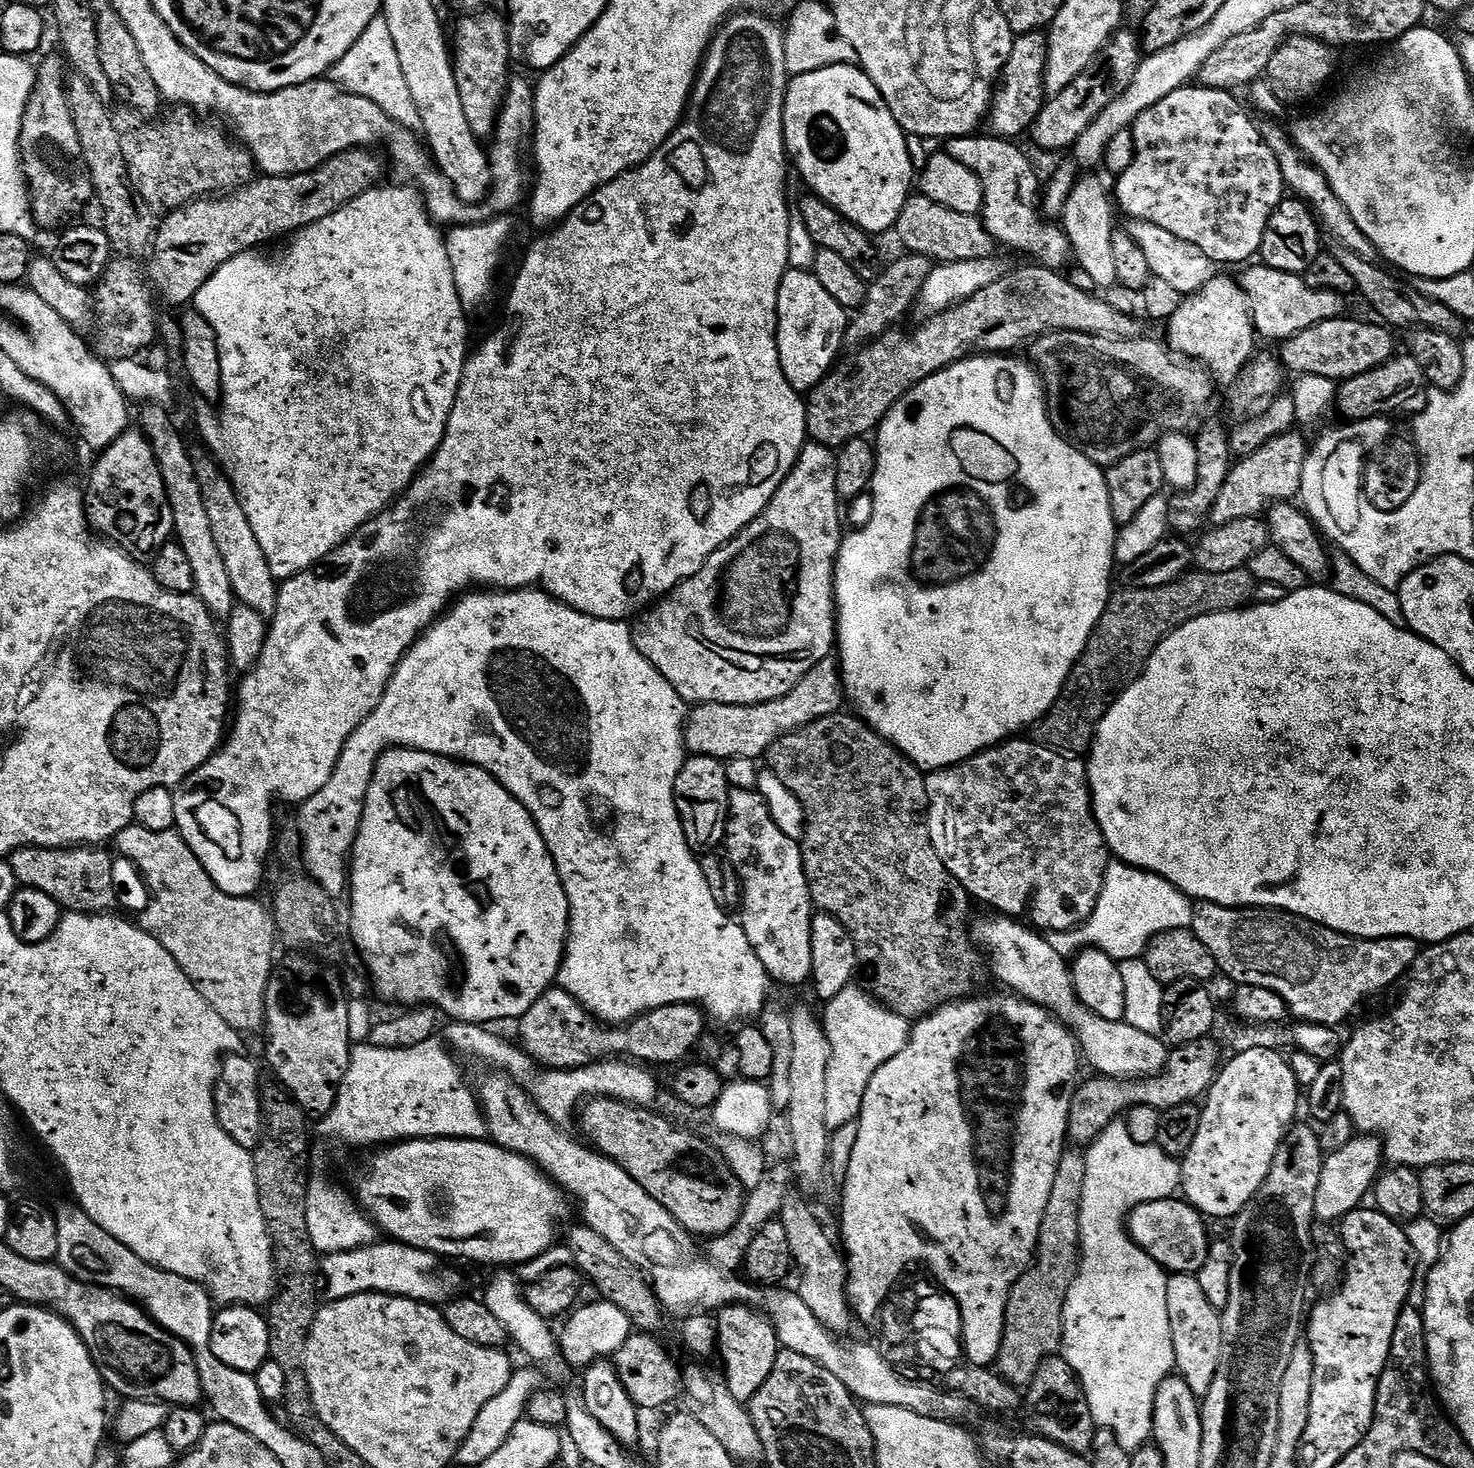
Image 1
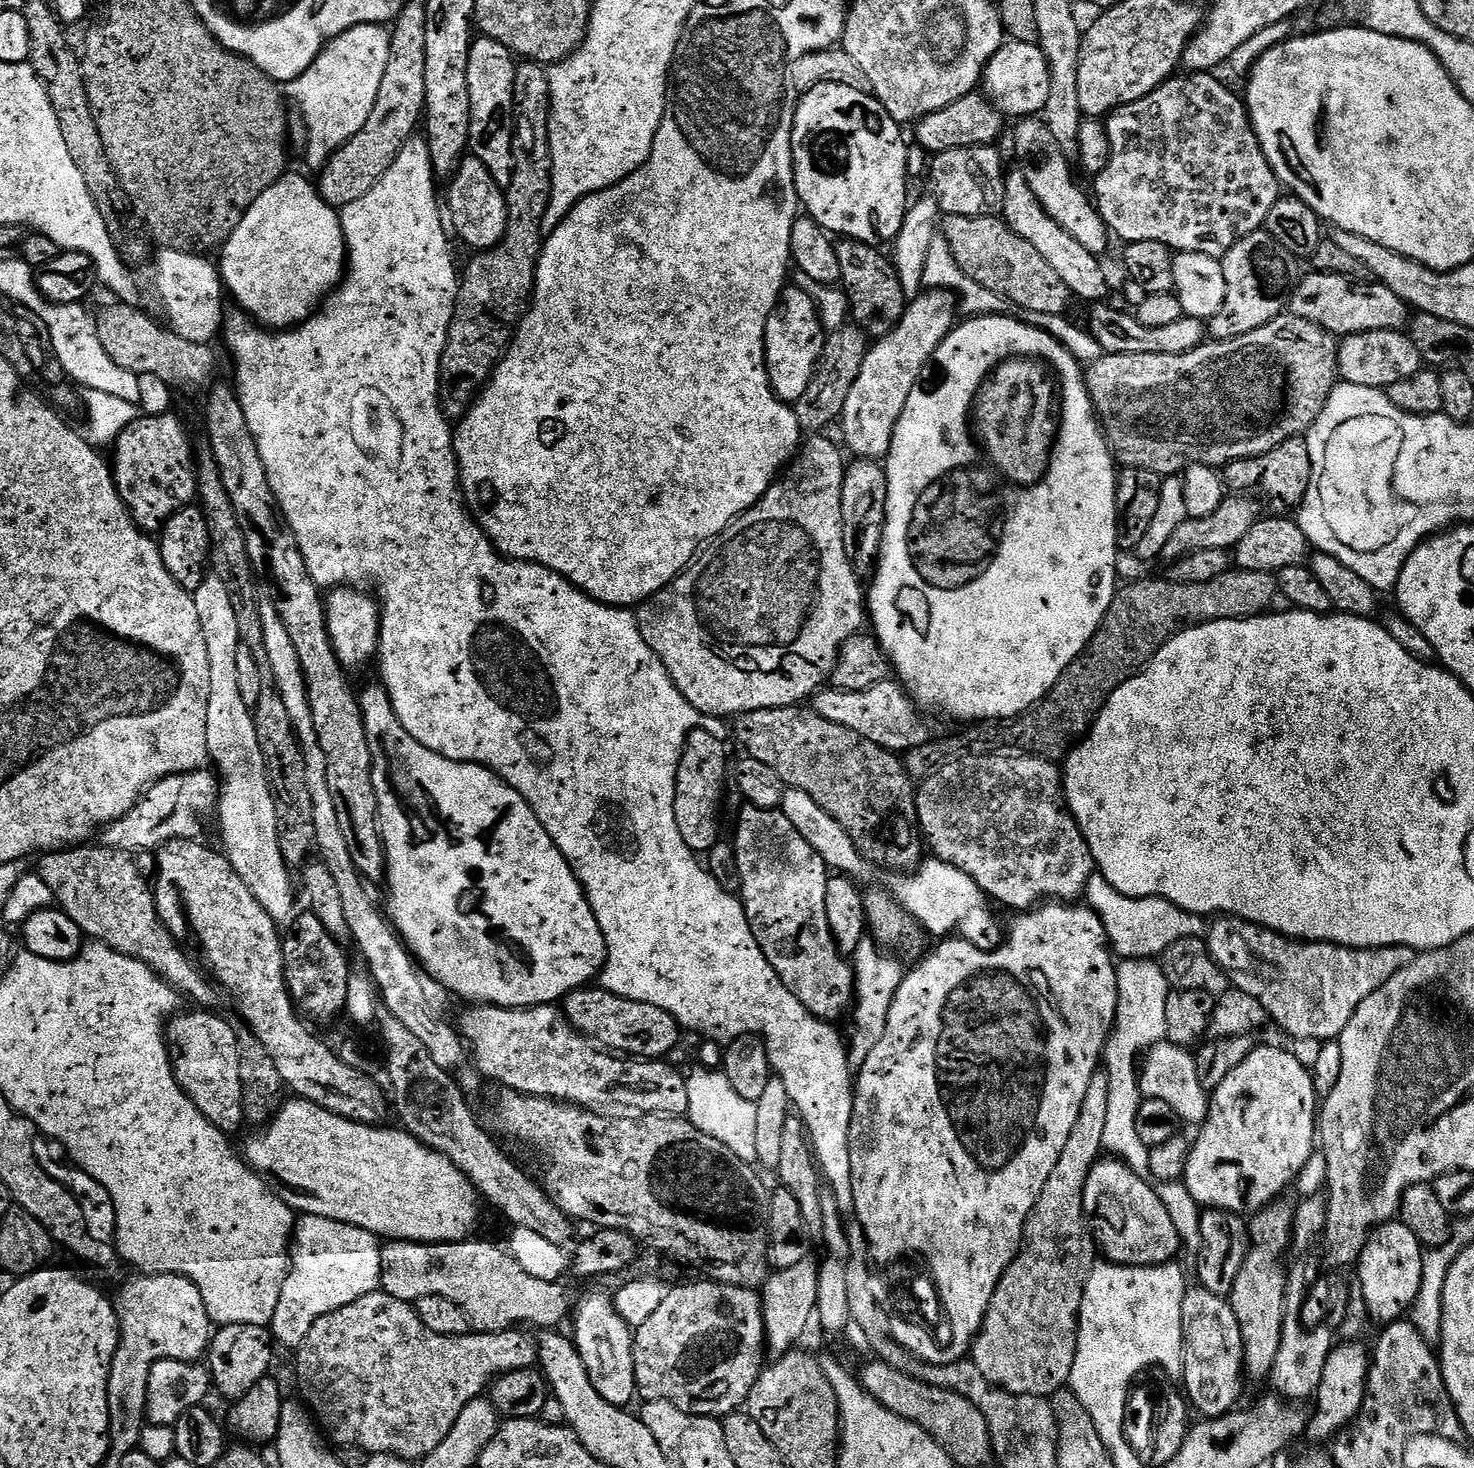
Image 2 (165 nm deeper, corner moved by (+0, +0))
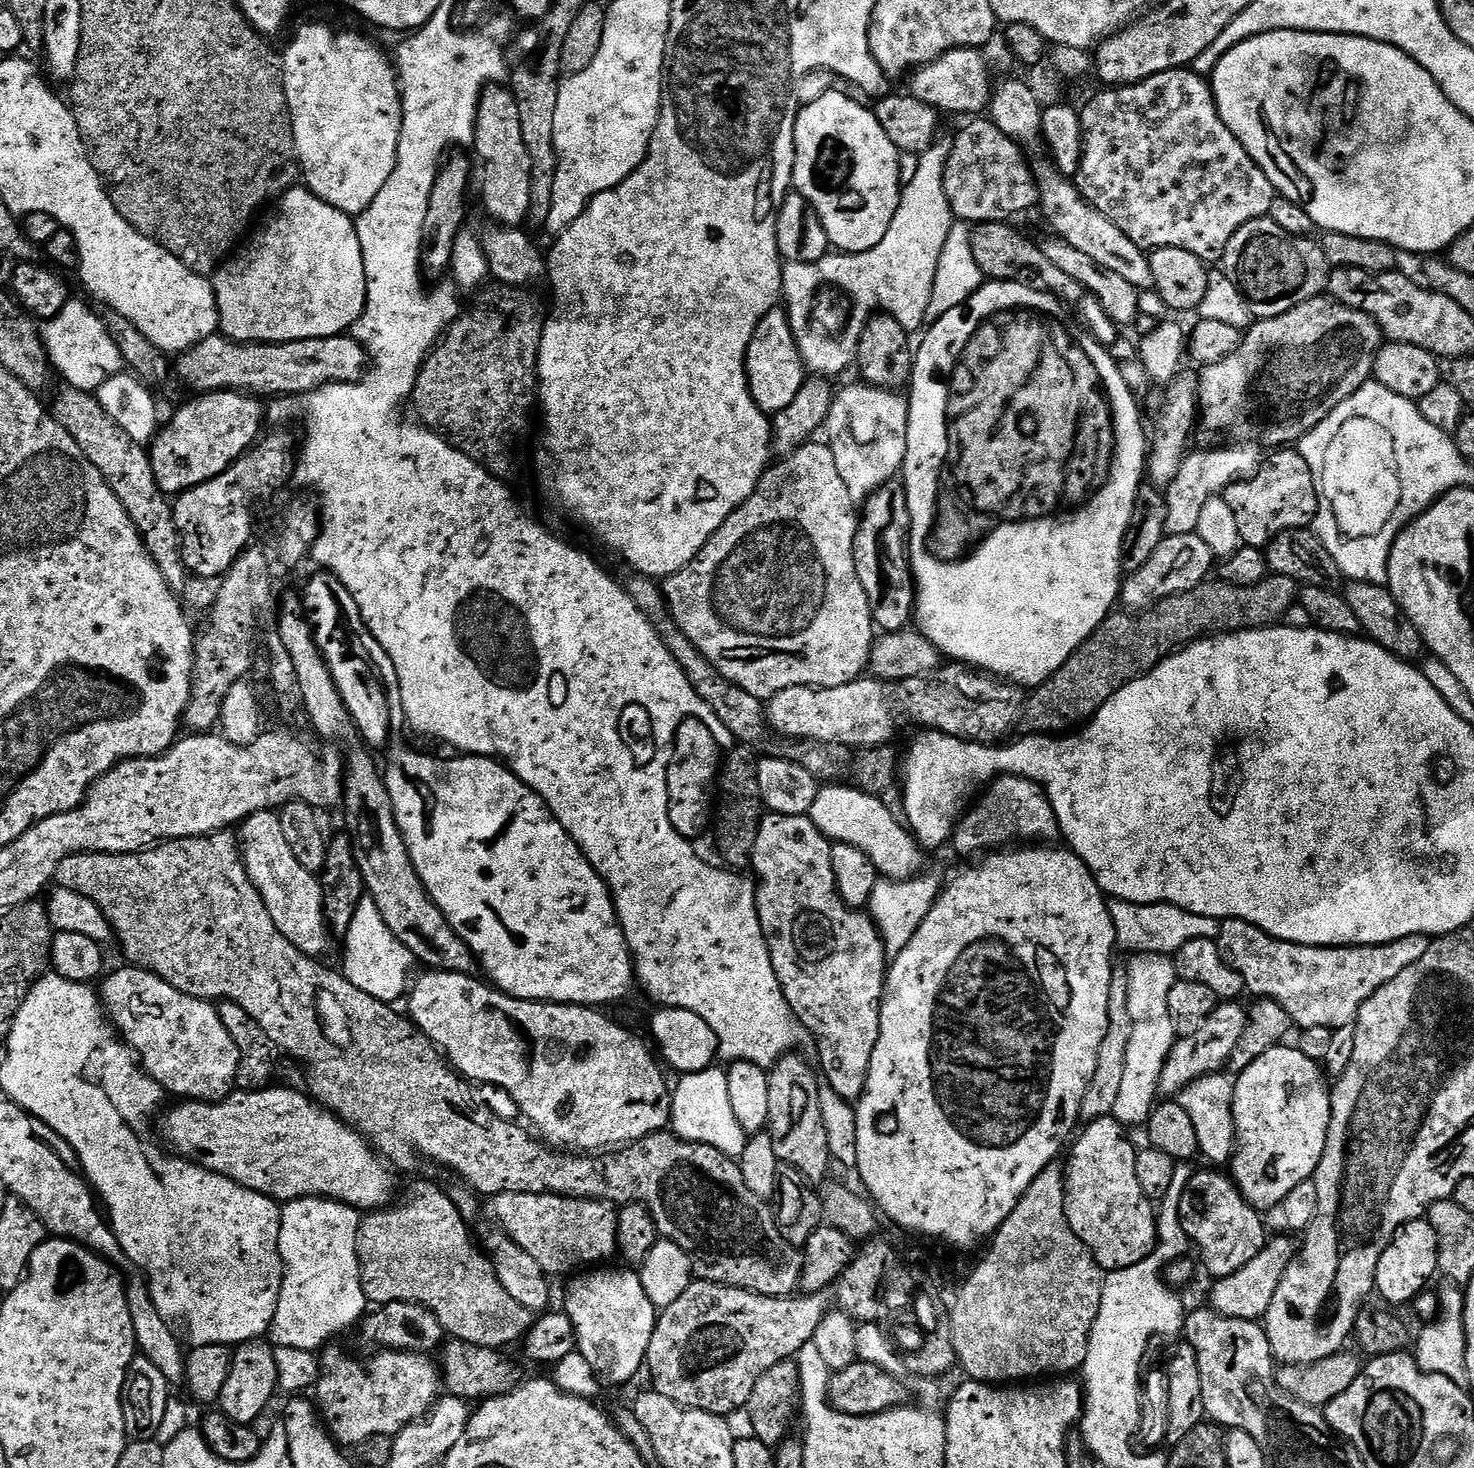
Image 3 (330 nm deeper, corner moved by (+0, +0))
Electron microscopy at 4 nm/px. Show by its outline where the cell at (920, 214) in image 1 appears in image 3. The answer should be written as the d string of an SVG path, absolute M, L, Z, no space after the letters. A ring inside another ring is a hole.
M1008 222L995 224L977 224L971 229L974 260L981 270L981 274L988 280L1019 280L1034 282L1039 292L1048 292L1056 297L1061 304L1073 306L1080 299L1085 299L1084 288L1074 278L1070 278L1063 270L1058 270L1050 258L1046 258L1043 247L1039 243L1027 240L1020 232L1012 229Z

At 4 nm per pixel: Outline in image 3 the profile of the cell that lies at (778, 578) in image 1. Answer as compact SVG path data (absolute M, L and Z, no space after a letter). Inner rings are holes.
M809 442L797 452L791 453L781 464L773 463L760 479L756 493L742 507L730 514L730 518L706 542L706 546L682 570L663 581L664 598L672 623L730 682L734 682L742 690L761 698L771 698L790 686L811 686L812 688L829 688L830 686L846 686L851 680L861 679L865 675L872 659L874 643L874 625L870 602L866 598L866 590L862 590L862 582L858 582L858 570L854 566L854 544L858 523L858 504L853 500L850 490L846 490L846 482L842 482L842 474L838 474L838 462L834 462L834 454L827 443Z

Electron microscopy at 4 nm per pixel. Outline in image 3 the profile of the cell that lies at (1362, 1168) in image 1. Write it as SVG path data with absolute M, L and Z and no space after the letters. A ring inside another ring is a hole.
M1283 1234L1278 1238L1267 1241L1258 1255L1250 1260L1242 1268L1232 1275L1223 1276L1217 1279L1211 1294L1209 1305L1212 1310L1220 1316L1238 1318L1239 1320L1259 1321L1270 1308L1271 1299L1278 1290L1278 1283L1282 1280L1282 1274L1286 1272L1286 1267L1290 1264L1298 1251L1297 1243L1294 1244L1293 1237Z

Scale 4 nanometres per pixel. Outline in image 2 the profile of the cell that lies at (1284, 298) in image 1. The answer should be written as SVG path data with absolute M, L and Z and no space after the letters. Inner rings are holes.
M1315 270L1309 273L1309 276L1307 273L1297 283L1292 292L1291 315L1314 322L1337 338L1374 330L1400 330L1409 323L1410 309L1402 298L1398 298L1398 294L1394 294L1394 290L1386 290L1386 286L1375 282L1363 284L1363 279L1360 278Z

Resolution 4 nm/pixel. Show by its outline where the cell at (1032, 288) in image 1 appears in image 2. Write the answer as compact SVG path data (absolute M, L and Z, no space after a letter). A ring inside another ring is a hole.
M1100 302L1088 316L1086 328L1102 346L1105 354L1186 354L1194 350L1206 340L1205 321L1198 318L1183 316L1178 322L1170 322L1166 326L1142 326L1138 318L1131 311L1119 312L1111 308L1108 302Z

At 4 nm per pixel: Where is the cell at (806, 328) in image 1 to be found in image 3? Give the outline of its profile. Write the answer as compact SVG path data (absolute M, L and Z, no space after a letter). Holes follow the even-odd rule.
M780 306L771 308L766 318L758 322L758 330L754 330L754 338L748 347L750 394L765 414L775 414L786 410L786 406L790 406L790 402L798 398L798 390L802 390L805 379L806 365L800 356L800 348L788 321L788 313Z

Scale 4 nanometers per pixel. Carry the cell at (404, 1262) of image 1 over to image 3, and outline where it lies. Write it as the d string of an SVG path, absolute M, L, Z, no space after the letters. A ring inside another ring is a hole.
M323 1196L290 1200L281 1207L278 1247L280 1261L284 1263L284 1281L270 1329L271 1343L277 1349L293 1348L296 1354L312 1354L315 1348L323 1349L329 1342L335 1341L332 1339L351 1324L352 1327L359 1325L370 1304L360 1285L358 1234L361 1223L362 1216L357 1209L349 1204L339 1204L336 1200L325 1200Z

